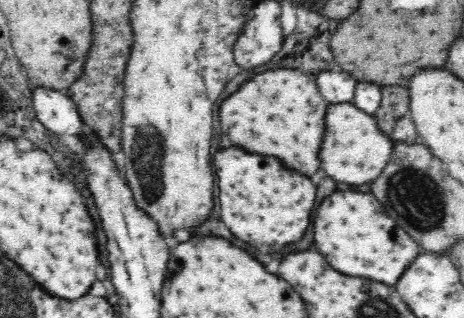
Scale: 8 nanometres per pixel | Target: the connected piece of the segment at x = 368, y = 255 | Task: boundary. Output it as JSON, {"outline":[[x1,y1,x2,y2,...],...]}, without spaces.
{"outline":[[336,192,314,214,314,246,328,264,346,276,362,276,394,286,402,272,420,256,420,246,384,212,372,194]]}

